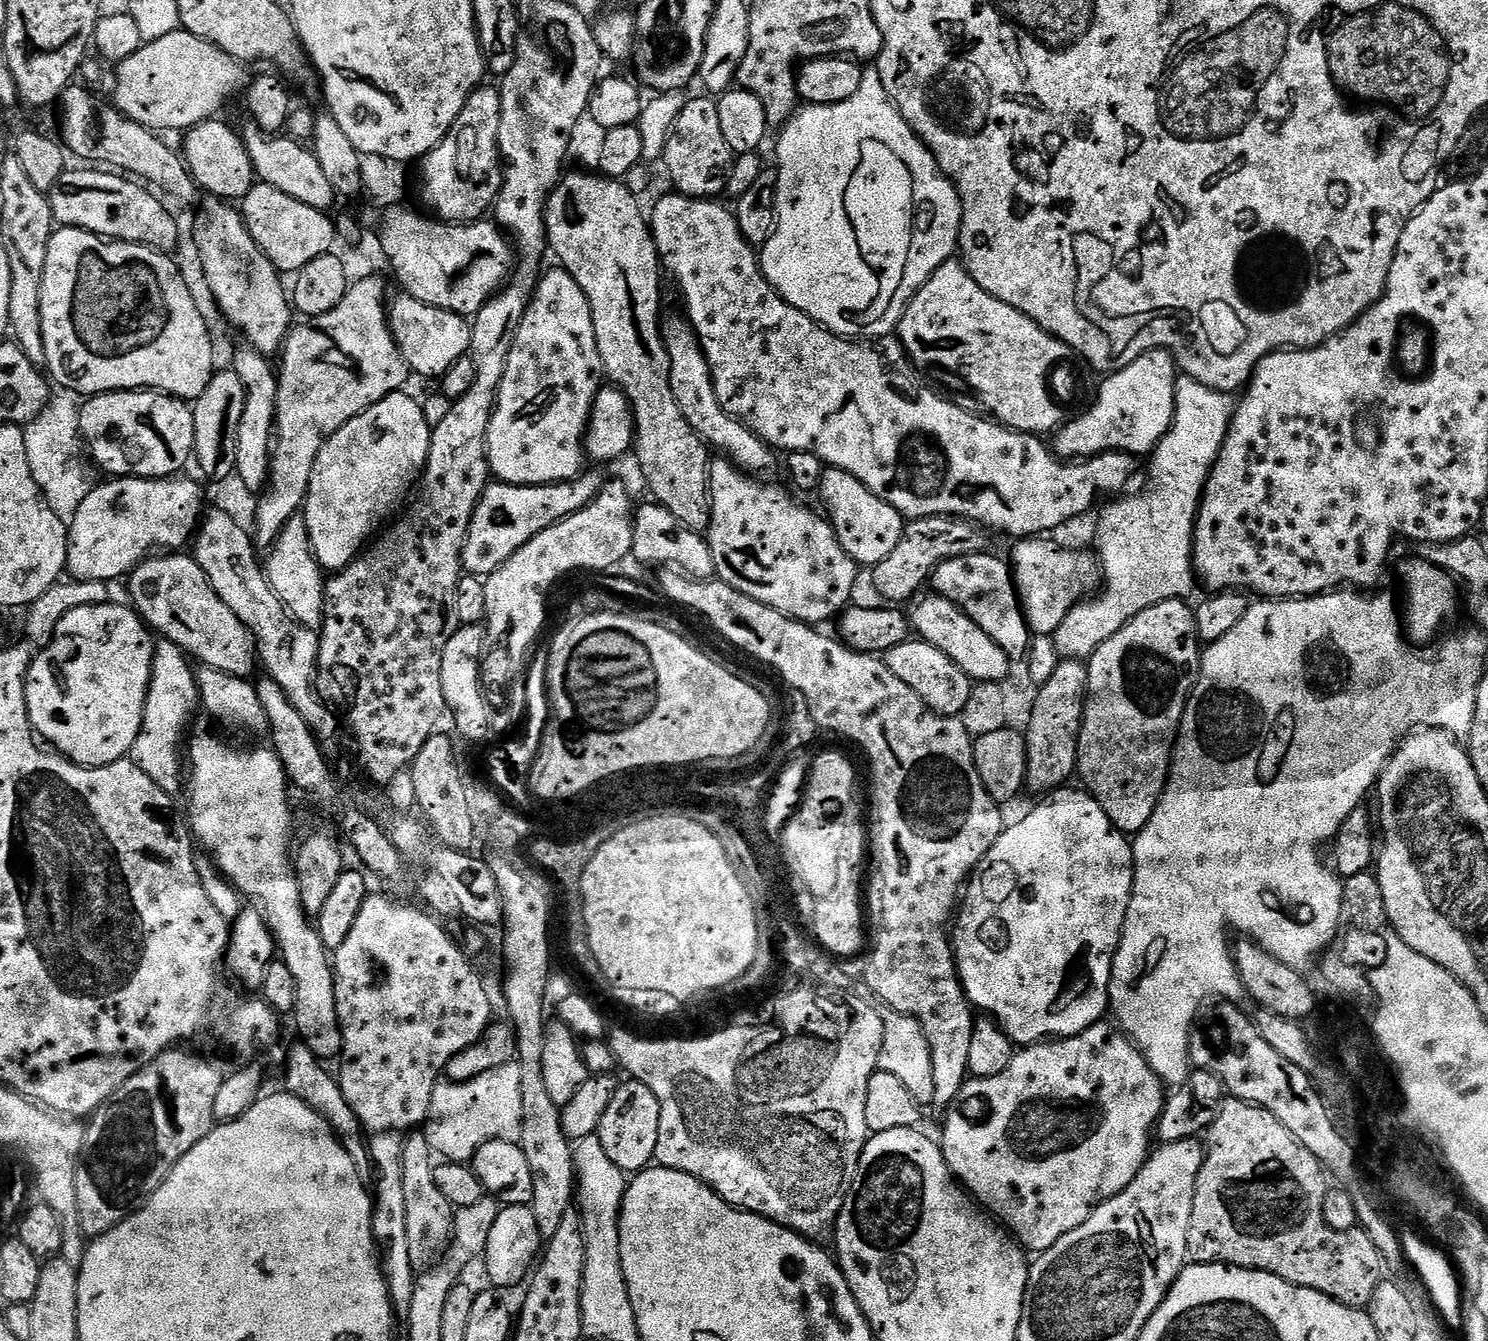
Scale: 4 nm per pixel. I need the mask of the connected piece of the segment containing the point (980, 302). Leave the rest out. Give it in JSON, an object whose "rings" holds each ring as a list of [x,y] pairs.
{"rings":[[[953,258],[947,260],[942,266],[938,266],[936,273],[916,291],[916,297],[908,301],[904,316],[898,325],[899,336],[901,342],[904,343],[905,350],[908,351],[909,358],[933,380],[933,382],[931,381],[933,385],[941,384],[941,386],[936,386],[943,389],[945,393],[953,392],[953,394],[948,394],[955,397],[961,408],[966,408],[968,411],[977,414],[983,414],[985,417],[1003,424],[1006,428],[1012,428],[1015,432],[1027,432],[1038,437],[1043,437],[1045,435],[1044,432],[1055,433],[1065,423],[1066,416],[1060,413],[1061,405],[1057,403],[1049,391],[1049,376],[1057,365],[1068,360],[1067,356],[1070,356],[1070,350],[1063,342],[1054,339],[1046,330],[1042,330],[1042,326],[1038,326],[1038,322],[1034,322],[1026,314],[1014,310],[1014,306],[1006,306],[1006,302],[994,298],[994,294],[986,294],[986,290],[982,290],[982,286],[978,286],[978,282],[974,282],[974,278],[959,259]]]}

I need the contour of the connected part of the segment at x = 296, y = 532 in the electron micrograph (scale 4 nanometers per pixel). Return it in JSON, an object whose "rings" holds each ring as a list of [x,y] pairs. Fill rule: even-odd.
{"rings":[[[297,515],[286,524],[269,555],[271,555],[269,560],[266,560],[266,575],[272,584],[272,588],[287,606],[288,611],[302,625],[321,627],[324,621],[324,585],[326,578],[314,554],[305,517]]]}

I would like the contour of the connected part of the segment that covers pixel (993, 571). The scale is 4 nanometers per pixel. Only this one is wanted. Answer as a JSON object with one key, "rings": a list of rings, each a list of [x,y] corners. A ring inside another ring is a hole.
{"rings":[[[981,554],[978,556],[959,556],[950,558],[937,566],[932,573],[930,581],[935,595],[945,596],[950,602],[954,602],[963,610],[966,615],[1010,658],[1024,656],[1028,652],[1028,647],[1034,643],[1034,637],[1031,629],[1028,628],[1028,622],[1024,617],[1024,610],[1020,607],[1020,597],[1016,593],[1016,581],[1012,578],[1012,569],[1007,559],[999,560],[993,554]]]}

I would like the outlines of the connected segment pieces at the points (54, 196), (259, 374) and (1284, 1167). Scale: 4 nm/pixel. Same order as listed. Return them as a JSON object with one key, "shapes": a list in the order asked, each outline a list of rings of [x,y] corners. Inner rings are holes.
{"shapes":[[[[66,170],[53,186],[50,193],[52,219],[57,225],[81,228],[95,236],[103,236],[105,240],[121,240],[153,248],[156,252],[175,253],[180,228],[171,210],[159,200],[161,197],[155,191],[112,170],[92,171],[96,172]]],[[[241,346],[237,350],[230,368],[238,374],[238,378],[242,378],[242,386],[246,390],[246,410],[242,414],[242,426],[238,426],[238,458],[235,473],[242,476],[250,490],[259,493],[267,485],[270,477],[276,430],[276,403],[280,385],[278,372],[269,357],[247,346]]],[[[1235,1098],[1221,1103],[1214,1122],[1206,1130],[1207,1136],[1204,1165],[1194,1186],[1188,1260],[1193,1264],[1231,1264],[1233,1268],[1269,1272],[1299,1288],[1326,1294],[1348,1308],[1367,1309],[1374,1290],[1378,1290],[1380,1281],[1385,1279],[1386,1265],[1364,1231],[1339,1232],[1326,1226],[1322,1202],[1330,1184],[1318,1158],[1314,1158],[1270,1110]]]]}

